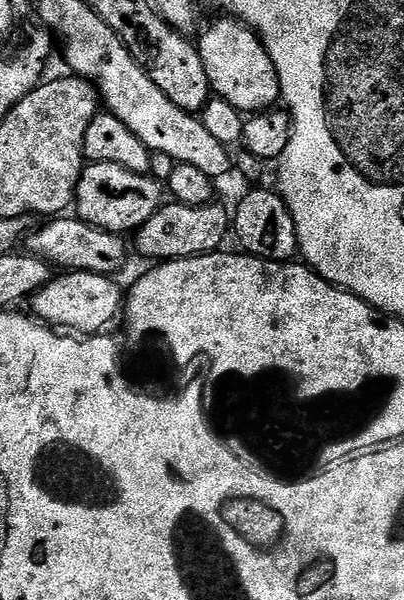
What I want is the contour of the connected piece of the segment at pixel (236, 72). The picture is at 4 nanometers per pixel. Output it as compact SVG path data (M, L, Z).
M217 16L196 43L207 68L209 89L216 97L225 99L246 116L274 109L282 101L279 72L261 43L261 35L232 16Z

